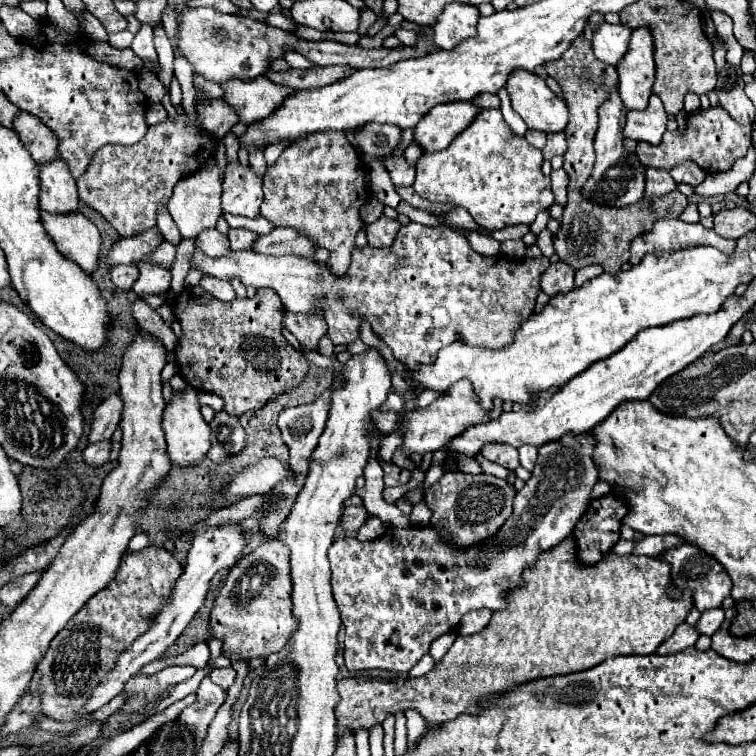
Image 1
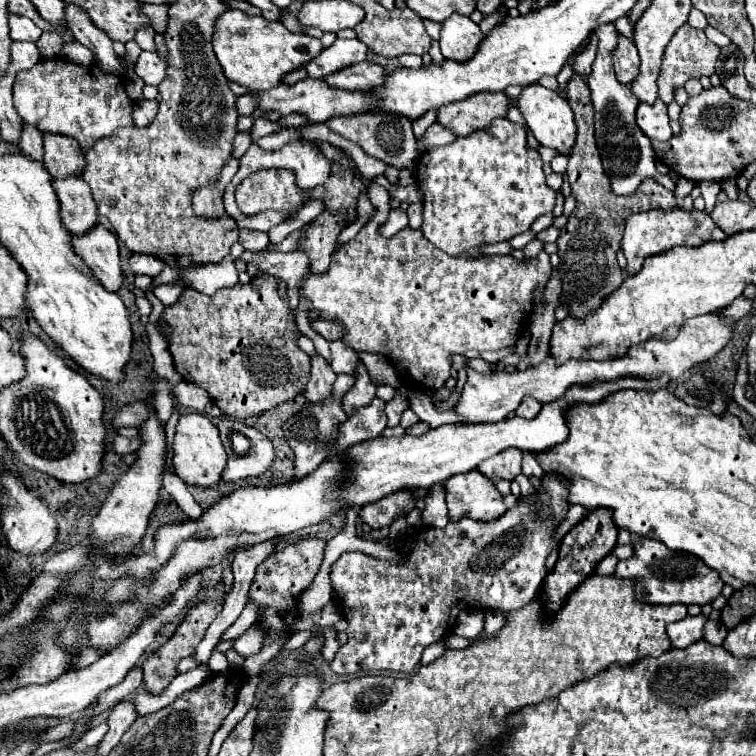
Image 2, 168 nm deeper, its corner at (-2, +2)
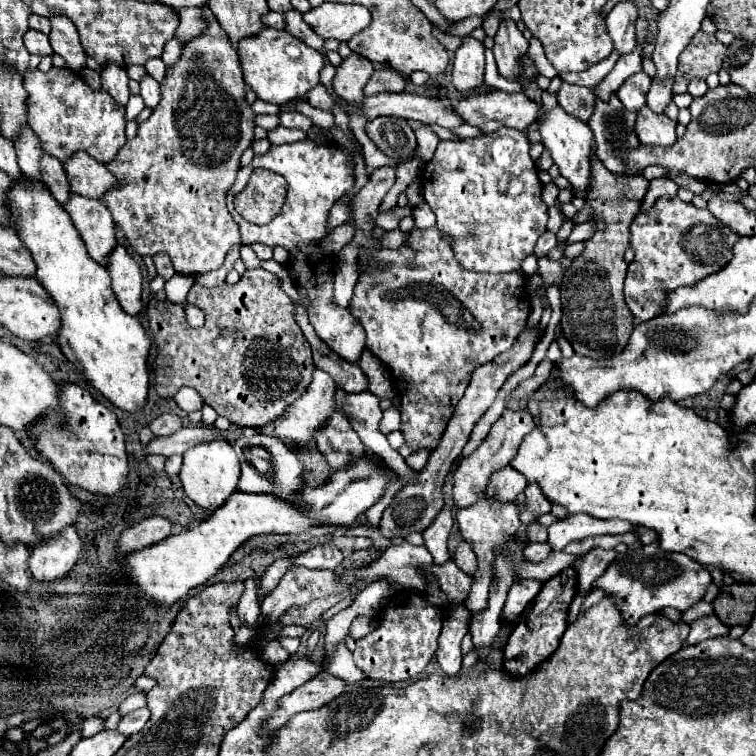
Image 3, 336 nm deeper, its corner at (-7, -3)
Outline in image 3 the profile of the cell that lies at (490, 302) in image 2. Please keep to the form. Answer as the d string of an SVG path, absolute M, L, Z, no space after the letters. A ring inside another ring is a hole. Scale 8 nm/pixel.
M435 226L427 230L413 228L405 246L397 250L383 248L375 252L379 260L387 262L387 268L369 270L359 276L349 310L367 332L367 348L395 372L393 378L397 380L397 394L401 396L401 432L411 452L419 452L423 448L435 450L435 444L439 444L439 438L443 436L455 406L463 398L465 386L469 384L475 368L509 350L525 328L531 312L525 274L521 270L507 274L465 270L453 256L451 238L447 238L447 234L439 234L439 228Z

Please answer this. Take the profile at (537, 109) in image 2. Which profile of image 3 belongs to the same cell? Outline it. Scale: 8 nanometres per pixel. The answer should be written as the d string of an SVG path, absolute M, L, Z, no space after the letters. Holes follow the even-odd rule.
M555 106L551 112L539 112L539 132L543 136L543 146L551 152L553 162L559 166L559 172L563 178L569 180L577 196L587 196L589 194L589 184L591 184L591 150L593 150L593 134L591 128L577 120L575 116L569 116L561 106Z

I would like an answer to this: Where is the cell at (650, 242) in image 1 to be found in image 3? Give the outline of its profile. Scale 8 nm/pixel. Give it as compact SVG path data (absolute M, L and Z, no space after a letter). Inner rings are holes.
M661 196L649 212L637 214L631 224L631 248L635 250L635 260L629 264L625 278L625 300L631 314L645 322L659 316L667 306L667 294L677 290L679 286L693 286L703 280L707 274L719 272L727 262L731 262L731 250L739 234L731 232L731 228L723 226L707 208L695 208L691 202L683 202L677 196Z

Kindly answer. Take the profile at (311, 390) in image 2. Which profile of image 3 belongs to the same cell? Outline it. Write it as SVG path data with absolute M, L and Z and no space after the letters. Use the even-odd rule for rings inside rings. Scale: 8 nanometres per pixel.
M335 412L327 420L327 426L317 432L317 450L321 450L331 470L341 470L343 466L347 466L347 458L365 454L363 442L355 434L343 412Z

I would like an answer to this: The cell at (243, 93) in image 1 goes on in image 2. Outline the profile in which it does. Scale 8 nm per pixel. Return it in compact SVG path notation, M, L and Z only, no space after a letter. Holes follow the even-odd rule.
M306 77L294 85L276 85L274 89L268 89L266 93L250 93L252 97L258 99L258 109L260 111L272 111L278 115L306 115L310 123L324 123L330 117L336 115L352 115L352 113L366 113L368 109L374 107L374 99L362 95L360 91L342 91L342 89L332 89L326 85L324 79L312 79Z

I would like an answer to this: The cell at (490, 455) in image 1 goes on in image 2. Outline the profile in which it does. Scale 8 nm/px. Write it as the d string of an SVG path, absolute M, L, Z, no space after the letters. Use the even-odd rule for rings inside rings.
M504 449L502 453L498 453L498 457L490 457L482 461L482 465L478 465L478 471L490 479L504 477L510 481L514 475L520 473L522 457L524 453L520 449Z

